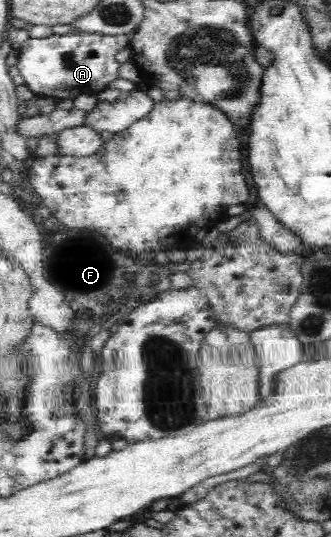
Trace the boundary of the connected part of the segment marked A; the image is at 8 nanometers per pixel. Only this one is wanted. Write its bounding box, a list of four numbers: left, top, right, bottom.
[16,33,131,100]

